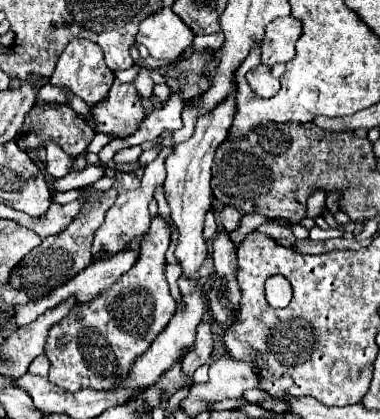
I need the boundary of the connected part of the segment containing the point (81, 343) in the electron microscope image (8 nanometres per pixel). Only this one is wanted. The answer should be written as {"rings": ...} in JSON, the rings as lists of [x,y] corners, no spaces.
{"rings":[[[154,216],[140,242],[136,264],[110,288],[104,288],[98,298],[72,308],[66,318],[48,330],[44,354],[50,360],[48,380],[52,384],[66,392],[76,392],[88,386],[108,390],[128,374],[132,360],[140,356],[140,352],[144,352],[166,328],[176,310],[176,302],[170,296],[164,276],[164,254],[170,246],[170,234],[172,226],[162,216]]]}

